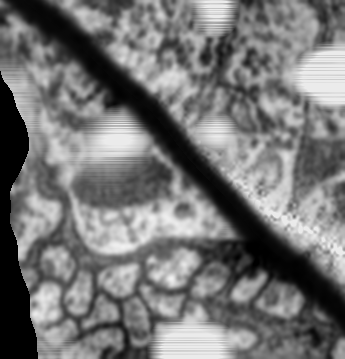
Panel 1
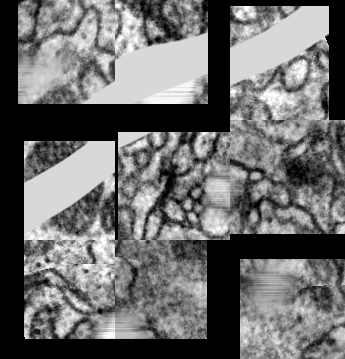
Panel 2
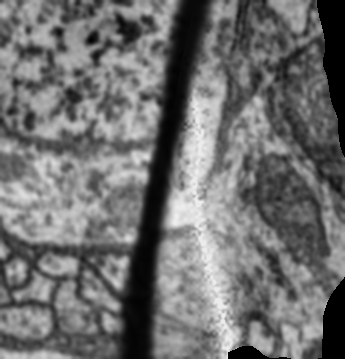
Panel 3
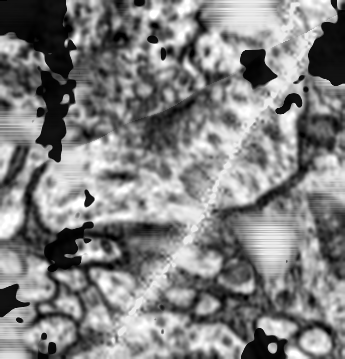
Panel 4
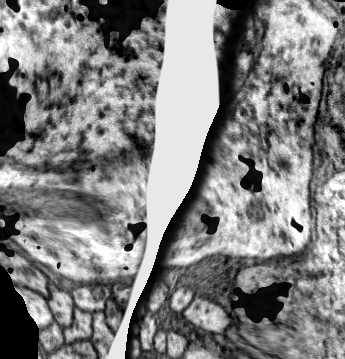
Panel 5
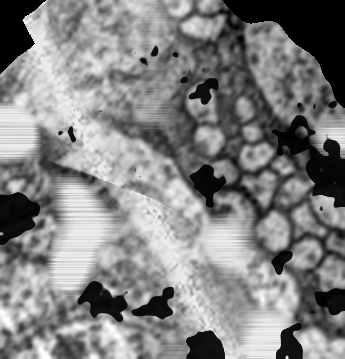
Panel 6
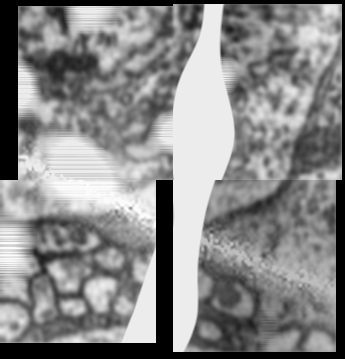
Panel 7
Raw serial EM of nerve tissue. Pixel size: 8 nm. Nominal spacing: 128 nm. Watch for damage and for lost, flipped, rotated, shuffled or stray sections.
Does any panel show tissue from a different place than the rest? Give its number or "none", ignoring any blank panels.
2

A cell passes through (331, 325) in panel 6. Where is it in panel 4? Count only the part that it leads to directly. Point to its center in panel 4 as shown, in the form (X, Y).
(8, 261)

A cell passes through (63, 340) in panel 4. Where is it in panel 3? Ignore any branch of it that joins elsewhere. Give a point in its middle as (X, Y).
(29, 323)

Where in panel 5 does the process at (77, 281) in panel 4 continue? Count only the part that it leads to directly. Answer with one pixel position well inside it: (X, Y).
(93, 298)

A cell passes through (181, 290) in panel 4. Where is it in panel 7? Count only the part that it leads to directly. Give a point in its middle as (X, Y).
(124, 308)

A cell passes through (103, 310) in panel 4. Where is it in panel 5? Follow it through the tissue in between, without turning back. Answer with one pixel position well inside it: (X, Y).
(105, 342)

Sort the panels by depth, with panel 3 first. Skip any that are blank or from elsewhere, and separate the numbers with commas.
3, 5, 1, 6, 7, 4

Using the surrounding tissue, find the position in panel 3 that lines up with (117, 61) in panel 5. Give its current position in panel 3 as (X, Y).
(115, 41)

